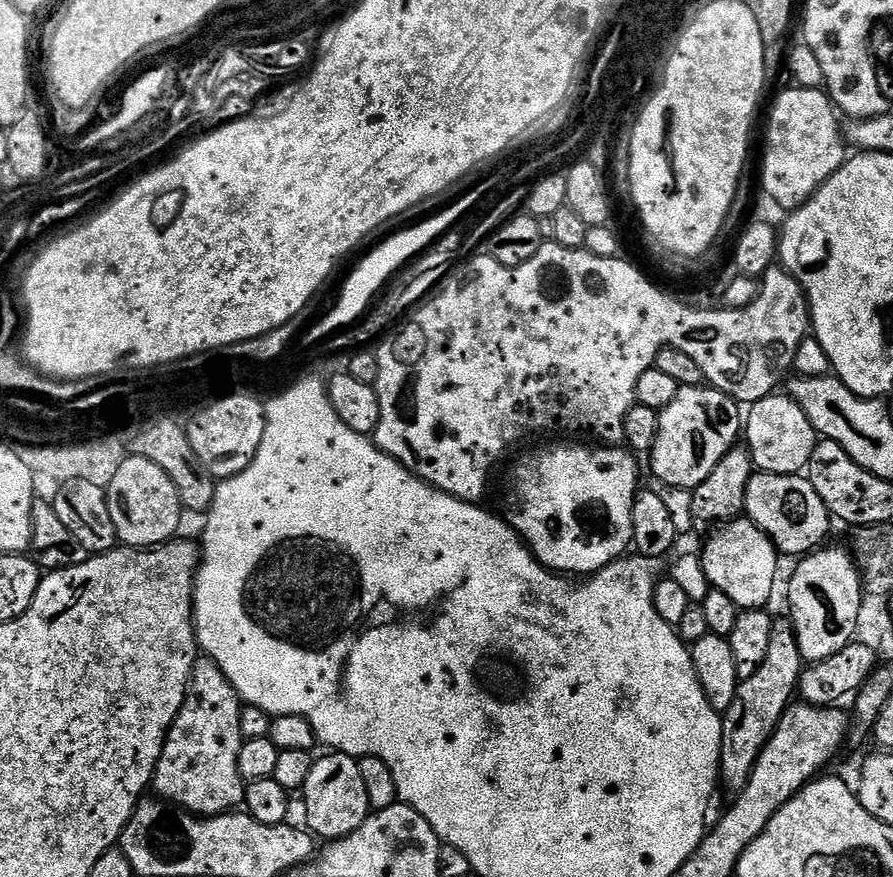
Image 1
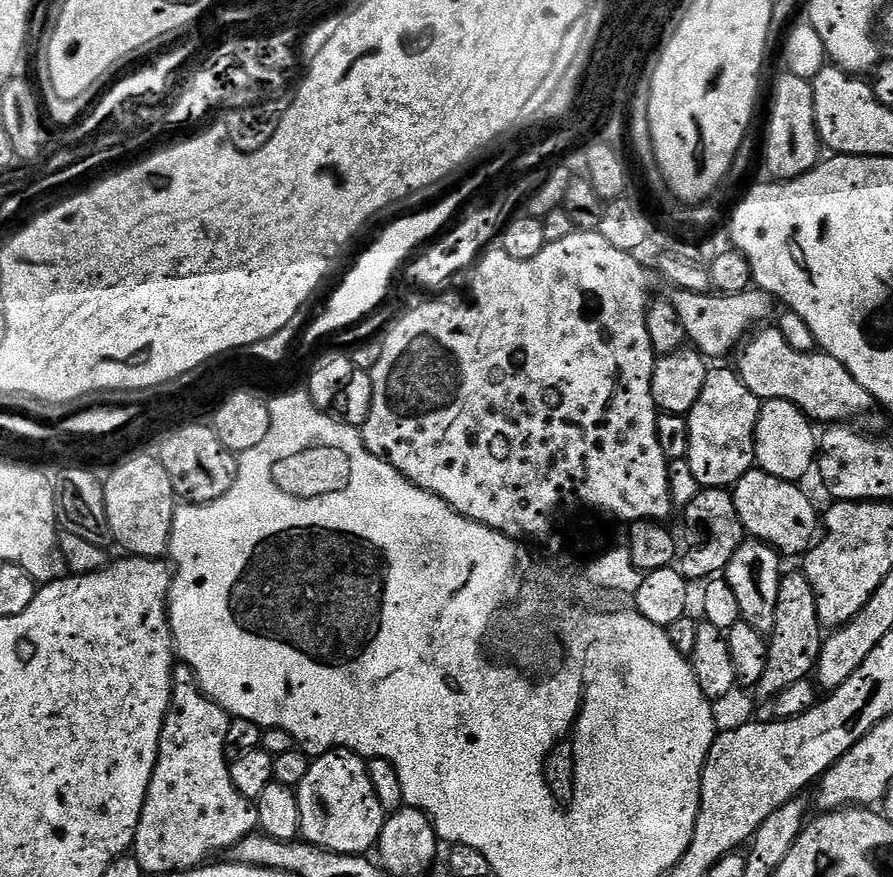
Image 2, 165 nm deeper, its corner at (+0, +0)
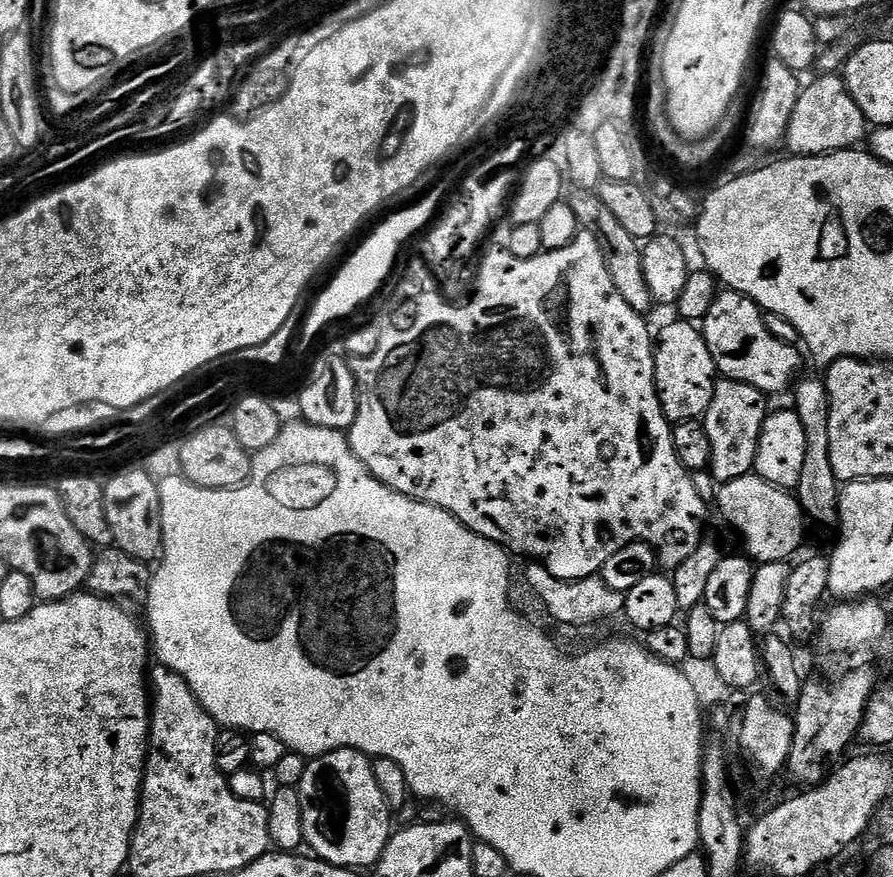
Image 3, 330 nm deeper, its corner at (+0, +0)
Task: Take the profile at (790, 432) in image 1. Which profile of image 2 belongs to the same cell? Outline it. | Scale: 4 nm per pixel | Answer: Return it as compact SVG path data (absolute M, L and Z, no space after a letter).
M765 400L761 403L756 423L756 464L759 471L774 478L803 481L808 471L813 471L818 460L818 432L813 421L798 406L781 400Z

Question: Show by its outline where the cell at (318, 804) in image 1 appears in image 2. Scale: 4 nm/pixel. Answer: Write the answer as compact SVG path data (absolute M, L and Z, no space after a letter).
M335 748L312 760L306 778L296 789L298 810L302 814L300 836L317 848L338 854L362 856L380 843L386 813L374 786L370 786L370 774L365 757L348 748Z

